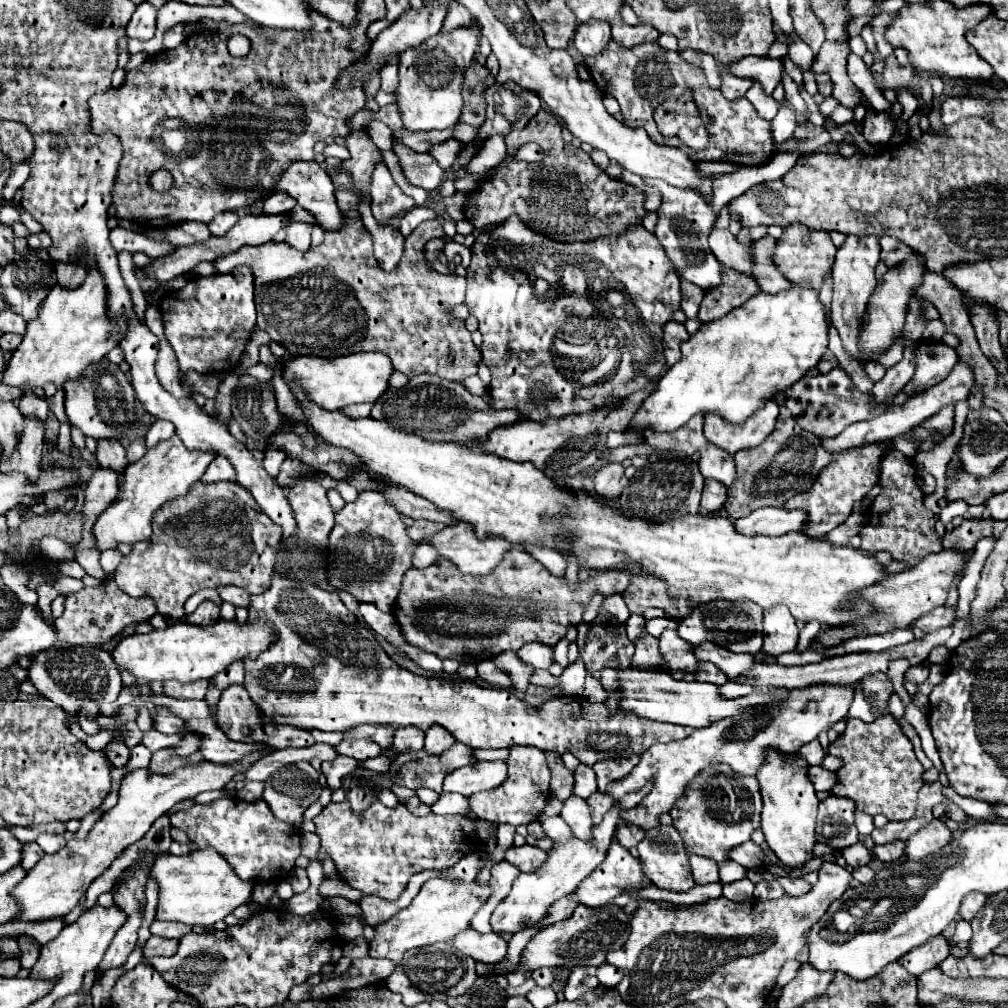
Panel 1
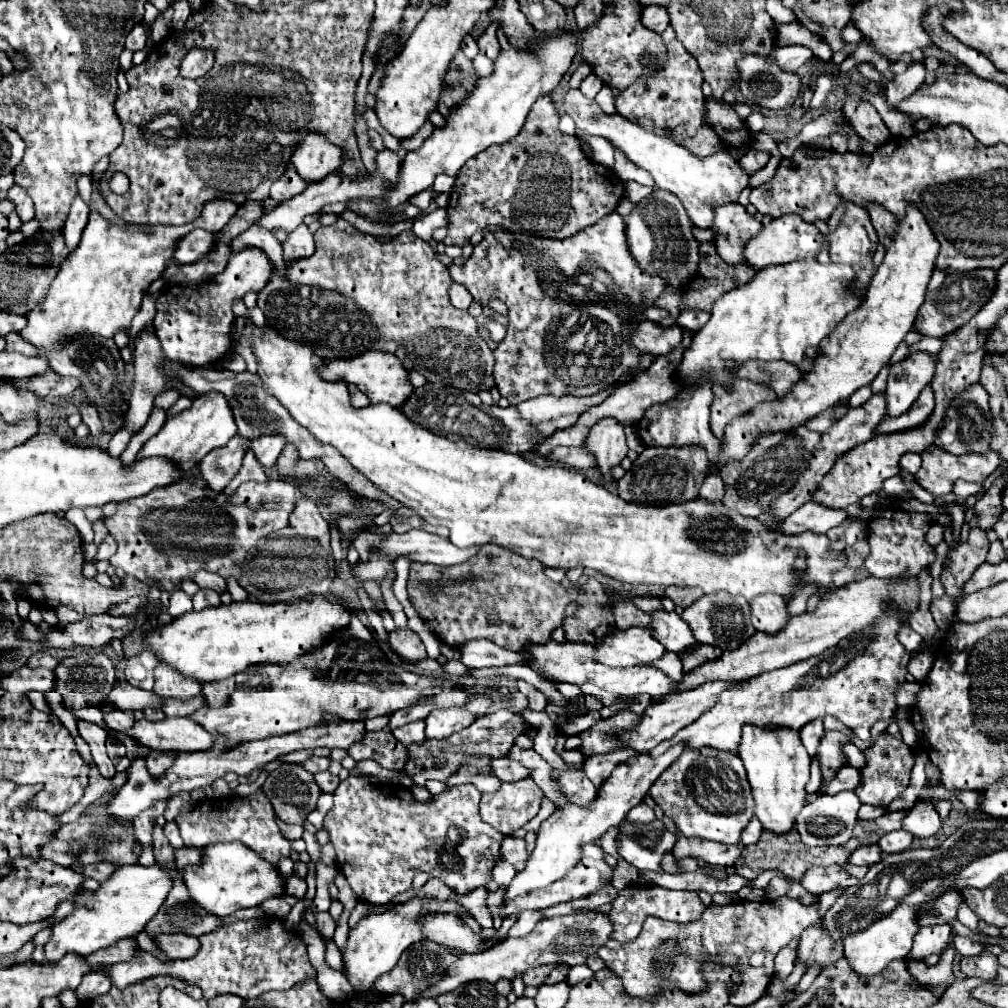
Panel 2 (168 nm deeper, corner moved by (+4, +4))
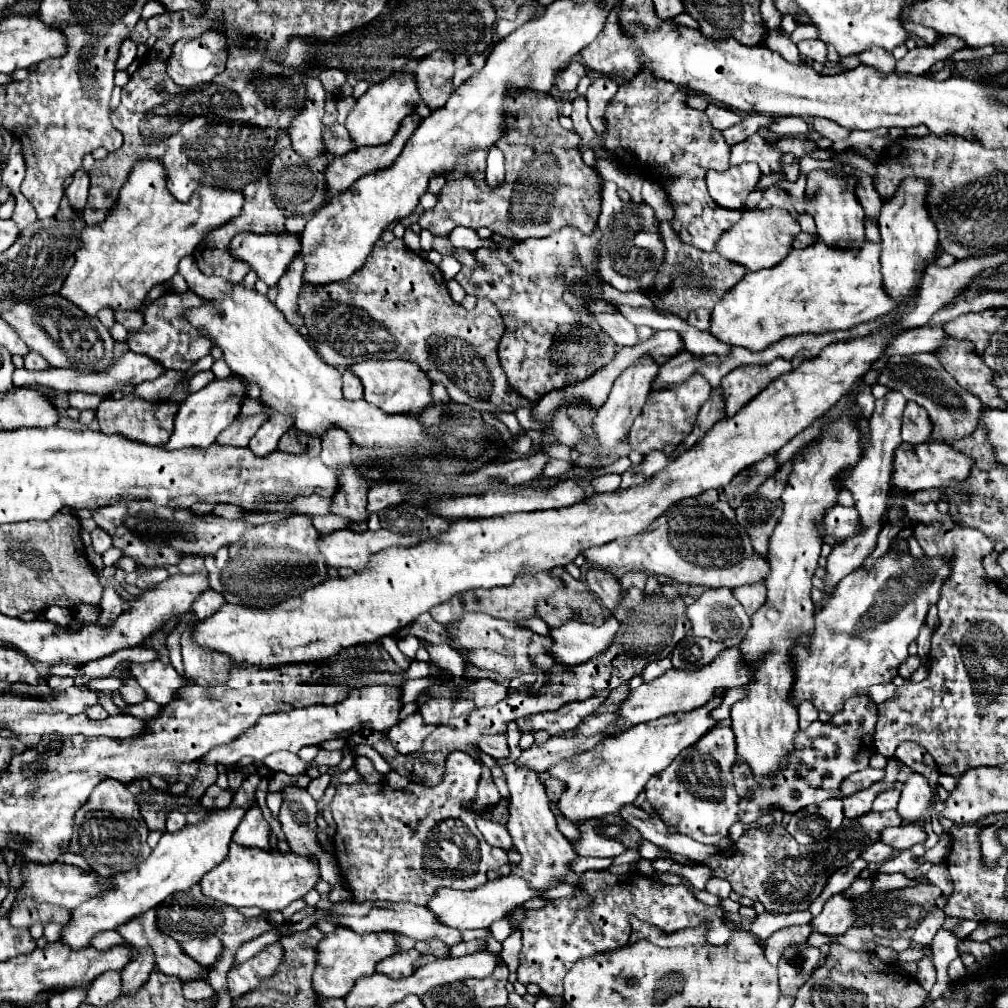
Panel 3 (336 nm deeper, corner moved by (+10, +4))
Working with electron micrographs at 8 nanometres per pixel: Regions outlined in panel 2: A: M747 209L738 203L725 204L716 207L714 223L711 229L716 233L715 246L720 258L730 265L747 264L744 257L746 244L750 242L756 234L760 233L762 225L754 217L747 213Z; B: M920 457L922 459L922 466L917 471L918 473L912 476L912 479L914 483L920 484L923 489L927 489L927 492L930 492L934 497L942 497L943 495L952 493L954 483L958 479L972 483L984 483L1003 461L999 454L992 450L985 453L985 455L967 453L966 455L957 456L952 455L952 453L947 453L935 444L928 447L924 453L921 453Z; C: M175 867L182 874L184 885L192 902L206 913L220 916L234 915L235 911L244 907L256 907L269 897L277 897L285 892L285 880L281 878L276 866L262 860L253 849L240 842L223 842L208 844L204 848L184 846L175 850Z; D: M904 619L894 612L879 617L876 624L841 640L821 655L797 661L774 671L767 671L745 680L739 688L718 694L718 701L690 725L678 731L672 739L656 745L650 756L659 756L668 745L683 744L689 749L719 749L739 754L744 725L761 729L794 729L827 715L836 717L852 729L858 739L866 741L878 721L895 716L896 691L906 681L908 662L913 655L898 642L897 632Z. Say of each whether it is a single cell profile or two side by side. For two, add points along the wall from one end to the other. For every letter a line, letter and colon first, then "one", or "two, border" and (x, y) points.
A: one
B: one
C: two, border (200, 849), (200, 860), (196, 863), (188, 863), (181, 872)
D: one

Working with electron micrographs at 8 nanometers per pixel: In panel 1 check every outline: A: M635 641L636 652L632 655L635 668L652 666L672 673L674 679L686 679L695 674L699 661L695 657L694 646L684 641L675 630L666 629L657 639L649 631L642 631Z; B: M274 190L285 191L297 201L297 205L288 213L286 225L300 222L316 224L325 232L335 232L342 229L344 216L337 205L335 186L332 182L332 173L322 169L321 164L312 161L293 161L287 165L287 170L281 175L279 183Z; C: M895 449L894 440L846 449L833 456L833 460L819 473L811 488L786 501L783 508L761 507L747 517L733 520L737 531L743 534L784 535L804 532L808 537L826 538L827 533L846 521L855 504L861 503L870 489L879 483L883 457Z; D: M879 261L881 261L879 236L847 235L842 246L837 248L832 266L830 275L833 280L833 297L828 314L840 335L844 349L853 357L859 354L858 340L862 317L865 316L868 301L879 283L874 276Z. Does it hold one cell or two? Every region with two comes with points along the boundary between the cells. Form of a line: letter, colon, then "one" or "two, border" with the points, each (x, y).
A: two, border (659, 639), (657, 642), (657, 653), (664, 664), (664, 668)
B: two, border (297, 205), (299, 204), (306, 208), (313, 215), (316, 223)
C: two, border (783, 508), (799, 508), (804, 511), (807, 520), (803, 526), (803, 531)
D: one

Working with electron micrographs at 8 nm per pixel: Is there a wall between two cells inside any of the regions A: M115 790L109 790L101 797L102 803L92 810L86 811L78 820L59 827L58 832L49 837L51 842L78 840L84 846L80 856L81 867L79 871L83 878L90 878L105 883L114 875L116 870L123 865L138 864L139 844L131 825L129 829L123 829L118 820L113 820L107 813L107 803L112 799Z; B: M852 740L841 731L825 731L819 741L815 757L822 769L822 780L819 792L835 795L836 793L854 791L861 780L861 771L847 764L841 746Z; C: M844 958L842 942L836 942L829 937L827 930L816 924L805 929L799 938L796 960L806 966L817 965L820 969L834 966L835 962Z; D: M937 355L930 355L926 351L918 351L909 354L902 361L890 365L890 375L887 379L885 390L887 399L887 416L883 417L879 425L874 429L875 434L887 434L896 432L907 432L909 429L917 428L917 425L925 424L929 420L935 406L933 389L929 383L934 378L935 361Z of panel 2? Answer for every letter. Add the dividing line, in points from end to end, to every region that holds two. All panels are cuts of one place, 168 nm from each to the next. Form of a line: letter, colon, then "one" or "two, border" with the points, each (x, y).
A: two, border (81, 865), (96, 861), (111, 861), (119, 866)
B: two, border (847, 765), (843, 765), (830, 777), (824, 779)
C: one
D: two, border (928, 386), (919, 393), (917, 399), (900, 415), (887, 416)

